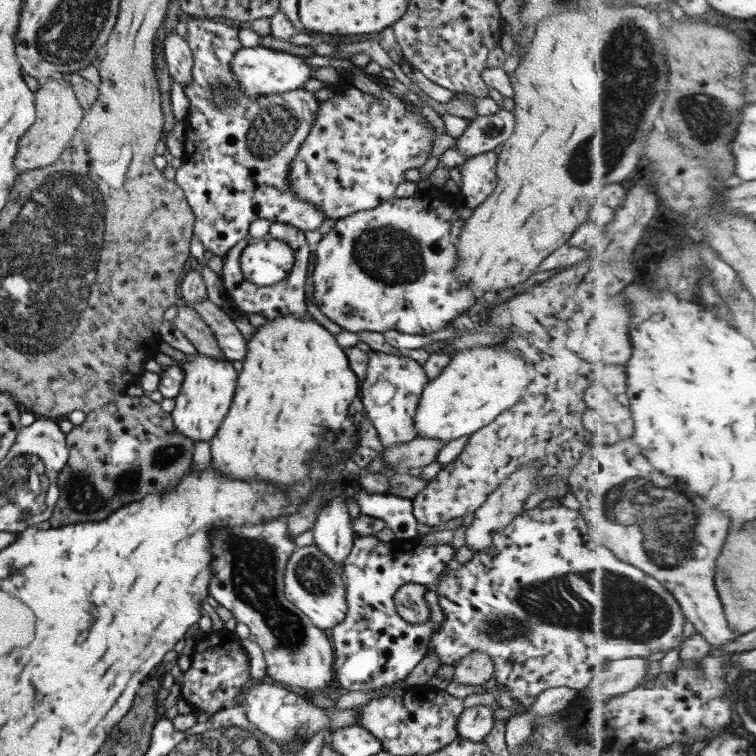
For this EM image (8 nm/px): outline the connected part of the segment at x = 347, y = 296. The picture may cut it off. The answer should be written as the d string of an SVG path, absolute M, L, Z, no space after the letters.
M435 186L425 190L419 190L407 198L391 197L384 203L375 206L371 210L360 210L348 214L343 218L335 220L333 227L321 237L317 246L315 246L313 259L313 272L311 280L313 281L313 303L319 309L319 312L325 315L333 324L337 324L343 331L361 334L364 331L385 333L385 330L395 330L401 334L409 335L427 335L432 332L445 329L447 324L451 323L454 318L465 313L467 309L475 304L478 296L473 296L471 289L465 284L461 284L451 271L458 262L456 242L458 241L461 227L464 221L457 217L456 208L448 201L447 196Z

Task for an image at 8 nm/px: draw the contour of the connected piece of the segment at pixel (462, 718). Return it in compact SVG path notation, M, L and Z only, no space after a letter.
M487 705L464 708L457 717L455 730L458 737L471 742L483 742L493 726L493 710Z

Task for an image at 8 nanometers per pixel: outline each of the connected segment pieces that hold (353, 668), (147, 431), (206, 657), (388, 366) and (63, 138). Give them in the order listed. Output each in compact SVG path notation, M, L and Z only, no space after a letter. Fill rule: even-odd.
M361 536L354 537L350 553L342 563L342 581L345 586L345 616L332 626L331 644L334 652L332 670L334 672L333 683L349 690L373 691L384 686L392 686L397 680L404 680L405 676L415 668L415 665L428 652L428 642L434 632L440 628L439 624L444 621L444 612L438 605L436 582L447 569L445 564L455 559L455 548L450 544L423 544L418 539L398 542L380 542L377 537ZM415 583L426 588L424 599L430 608L428 619L422 624L404 623L402 618L395 612L392 596L395 590L403 584Z
M147 393L138 397L115 396L113 401L85 414L84 421L65 434L68 457L57 477L57 502L46 521L51 527L74 522L99 522L114 510L141 500L145 495L164 493L189 470L193 443L173 426L170 413L163 412L160 404L152 402Z
M225 627L216 631L210 630L195 640L189 656L189 668L182 672L179 694L191 708L198 708L199 712L211 715L233 703L245 682L251 680L249 663L239 642L239 637Z
M369 349L366 373L361 384L361 403L371 420L383 448L397 442L409 442L416 437L413 415L421 391L428 381L423 367L406 355L387 354Z
M55 75L39 82L39 88L34 92L35 120L19 139L13 168L20 173L26 170L38 169L56 162L61 152L69 144L71 135L75 132L79 121L83 118L84 111L73 90L62 79Z

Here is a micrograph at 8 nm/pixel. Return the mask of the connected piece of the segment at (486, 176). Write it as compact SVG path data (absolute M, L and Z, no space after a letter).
M494 151L469 157L456 166L461 174L458 193L462 196L463 206L473 209L492 193L496 185L496 166Z

